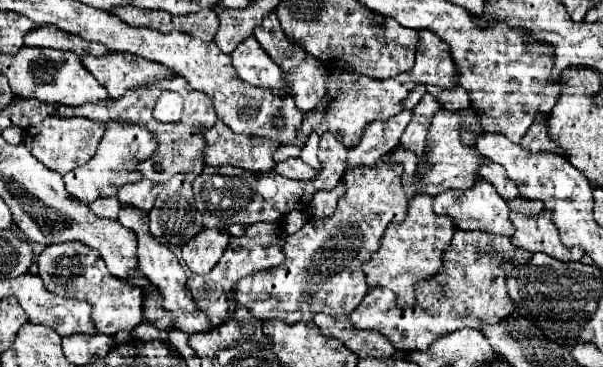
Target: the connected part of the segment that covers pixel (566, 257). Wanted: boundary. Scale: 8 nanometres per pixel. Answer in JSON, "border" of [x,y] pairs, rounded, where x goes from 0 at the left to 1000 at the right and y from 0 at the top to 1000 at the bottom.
{"border":[[[899,572],[892,589],[866,589],[862,578],[846,578],[846,605],[856,621],[856,638],[849,643],[849,670],[876,681],[876,687],[905,687],[915,703],[925,703],[932,714],[962,708],[965,681],[962,676],[939,676],[929,659],[925,627],[919,621],[915,583]]]}

